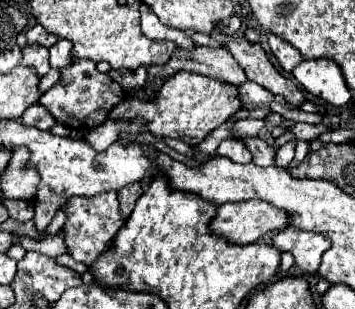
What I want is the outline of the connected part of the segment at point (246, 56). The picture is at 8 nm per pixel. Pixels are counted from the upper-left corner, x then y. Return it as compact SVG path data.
M233 38L229 42L223 42L221 46L231 52L231 56L235 58L235 62L239 62L239 66L243 66L243 72L251 82L257 82L271 94L283 96L287 102L291 102L297 108L301 106L301 102L305 100L301 90L295 86L291 78L285 78L271 64L271 60L267 58L265 50L259 44L253 44L247 38Z

